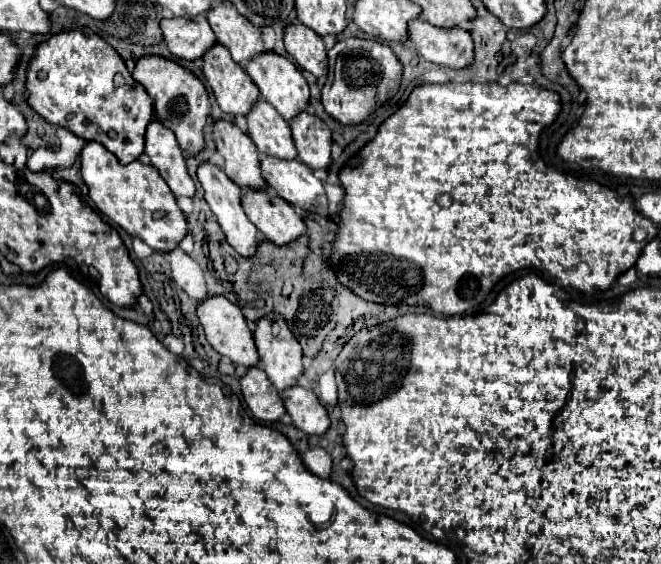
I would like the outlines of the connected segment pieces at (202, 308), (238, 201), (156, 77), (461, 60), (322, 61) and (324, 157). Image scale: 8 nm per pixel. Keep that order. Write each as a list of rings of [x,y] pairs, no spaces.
[[[210,296],[206,302],[202,302],[198,306],[198,318],[200,318],[200,324],[206,332],[210,346],[218,354],[222,354],[222,356],[230,358],[234,364],[240,364],[240,366],[246,366],[246,368],[258,366],[260,358],[258,358],[256,344],[254,344],[254,336],[252,336],[252,332],[246,324],[246,318],[242,316],[242,312],[236,304],[232,304],[224,296]]]
[[[202,164],[198,168],[198,180],[204,188],[204,198],[208,202],[208,206],[212,208],[212,212],[218,218],[218,224],[222,226],[222,232],[226,236],[226,242],[244,258],[250,258],[256,254],[256,248],[260,244],[260,236],[258,236],[258,228],[248,220],[248,216],[242,210],[242,188],[236,186],[218,166],[214,164]]]
[[[144,56],[136,62],[134,78],[146,88],[148,96],[154,102],[154,112],[160,124],[170,128],[178,142],[180,148],[184,150],[186,158],[198,156],[204,148],[204,126],[208,124],[210,118],[210,100],[204,84],[186,68],[176,64],[174,60],[166,60],[162,56]]]
[[[420,18],[410,22],[410,42],[428,62],[448,68],[470,68],[474,62],[474,44],[470,32],[462,28],[438,28]]]
[[[290,24],[286,28],[284,46],[302,70],[314,74],[316,78],[324,78],[328,74],[328,56],[324,42],[304,24]]]
[[[310,112],[296,116],[290,122],[292,138],[298,150],[298,158],[310,166],[312,170],[330,166],[330,150],[332,150],[332,132],[330,128]]]

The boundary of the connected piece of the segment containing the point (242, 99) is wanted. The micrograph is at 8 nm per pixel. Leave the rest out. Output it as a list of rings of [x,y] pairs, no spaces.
[[[216,44],[204,56],[204,74],[214,92],[214,98],[222,112],[232,116],[246,116],[260,98],[260,92],[252,78],[236,64],[230,52]]]

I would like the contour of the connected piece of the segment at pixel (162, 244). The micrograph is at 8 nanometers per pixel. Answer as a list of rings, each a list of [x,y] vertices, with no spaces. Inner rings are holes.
[[[86,142],[82,150],[82,168],[80,174],[90,190],[90,198],[96,208],[106,214],[112,222],[124,228],[130,236],[144,240],[154,252],[172,252],[180,244],[180,240],[188,234],[188,224],[184,212],[178,208],[176,198],[172,196],[168,184],[156,172],[156,168],[134,160],[128,166],[122,166],[114,154],[110,154],[98,142]],[[156,212],[164,212],[158,218]]]

